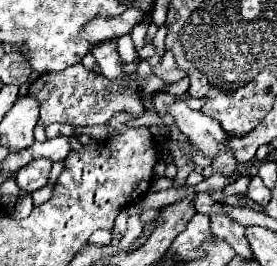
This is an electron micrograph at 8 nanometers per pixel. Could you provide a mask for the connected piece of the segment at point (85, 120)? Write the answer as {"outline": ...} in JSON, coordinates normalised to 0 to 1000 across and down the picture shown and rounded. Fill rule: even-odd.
{"outline":[[[274,237],[238,267],[152,274],[108,320],[101,350],[137,365],[144,425],[159,432],[144,440],[144,455],[159,470],[245,462],[267,477],[303,477],[303,470],[375,470],[433,417],[455,417],[477,440],[513,440],[527,410],[498,357],[498,312],[484,312],[484,342],[448,342],[448,335],[455,327],[426,327],[426,312],[397,312],[397,297],[383,297],[375,282],[347,282],[318,267],[296,237]]]}

